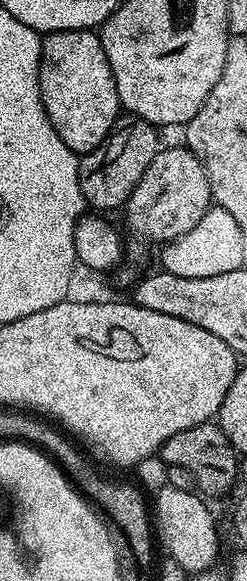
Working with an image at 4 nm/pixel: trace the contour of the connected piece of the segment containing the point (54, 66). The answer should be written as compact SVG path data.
M91 29L58 31L43 38L40 46L40 94L54 131L58 131L58 135L62 135L62 143L66 143L66 147L70 147L78 155L97 149L108 134L117 128L116 116L122 113L118 87L114 83L106 51L102 51L99 36Z

